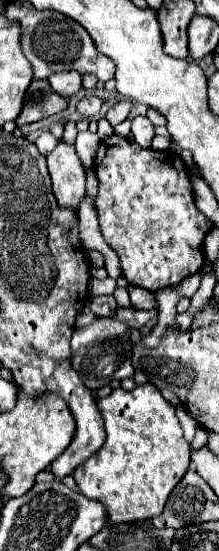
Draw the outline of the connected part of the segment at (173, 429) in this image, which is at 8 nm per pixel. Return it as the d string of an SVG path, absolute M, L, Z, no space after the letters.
M149 382L135 386L133 390L117 388L107 398L99 398L97 408L105 420L107 440L89 460L75 468L73 476L79 490L87 498L99 500L107 506L107 516L111 524L149 520L153 516L159 516L171 490L177 486L177 482L187 472L187 466L191 462L189 444L183 438L183 430L179 426L175 408L161 396L159 388L155 388L155 384Z

